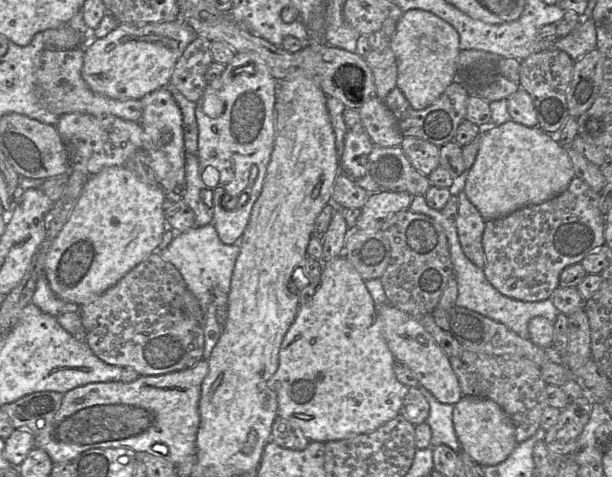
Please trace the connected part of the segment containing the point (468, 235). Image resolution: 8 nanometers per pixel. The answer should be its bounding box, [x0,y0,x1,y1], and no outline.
[448,178,486,269]

